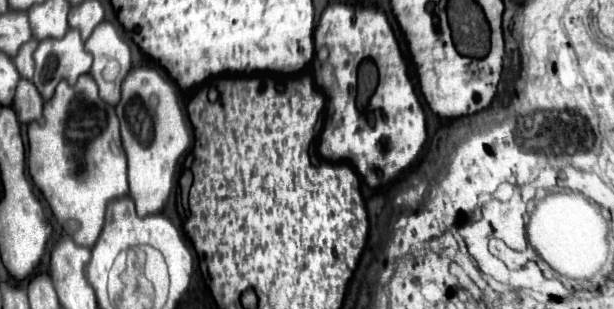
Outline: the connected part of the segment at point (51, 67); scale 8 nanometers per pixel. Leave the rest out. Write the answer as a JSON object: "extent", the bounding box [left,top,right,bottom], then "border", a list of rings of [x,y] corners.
{"extent":[34,30,92,98],"border":[[[68,30],[64,38],[42,40],[34,52],[36,72],[34,86],[40,90],[42,98],[52,98],[60,80],[76,82],[82,74],[90,72],[92,56],[84,50],[84,42],[78,30]]]}

